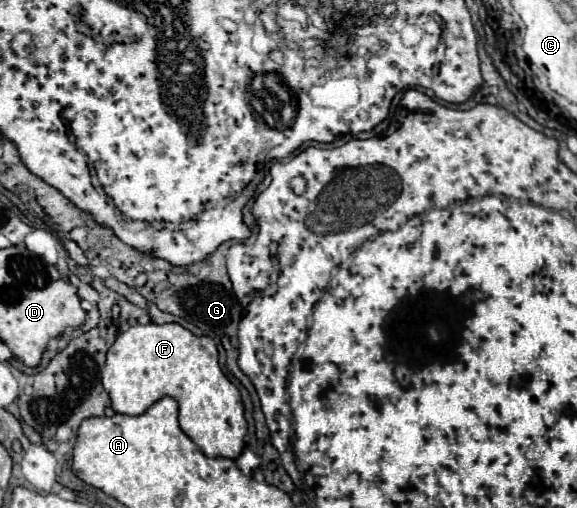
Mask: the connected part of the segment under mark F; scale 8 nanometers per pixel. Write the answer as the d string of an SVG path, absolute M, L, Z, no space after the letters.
M136 324L126 332L118 334L116 342L110 346L106 354L106 364L100 371L100 379L104 390L110 394L112 408L118 414L142 414L148 406L164 396L172 396L180 404L180 426L188 434L188 438L200 446L206 456L224 456L236 458L245 447L244 436L248 424L244 420L244 408L240 400L238 388L224 376L218 364L218 350L212 338L194 336L190 330L180 324Z

